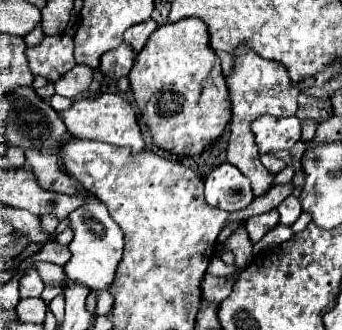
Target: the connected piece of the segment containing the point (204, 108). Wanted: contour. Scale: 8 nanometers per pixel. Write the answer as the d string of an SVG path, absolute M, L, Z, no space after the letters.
M198 18L160 26L138 52L128 80L150 136L162 150L178 156L202 154L230 122L230 100L220 58L208 46L206 26Z

